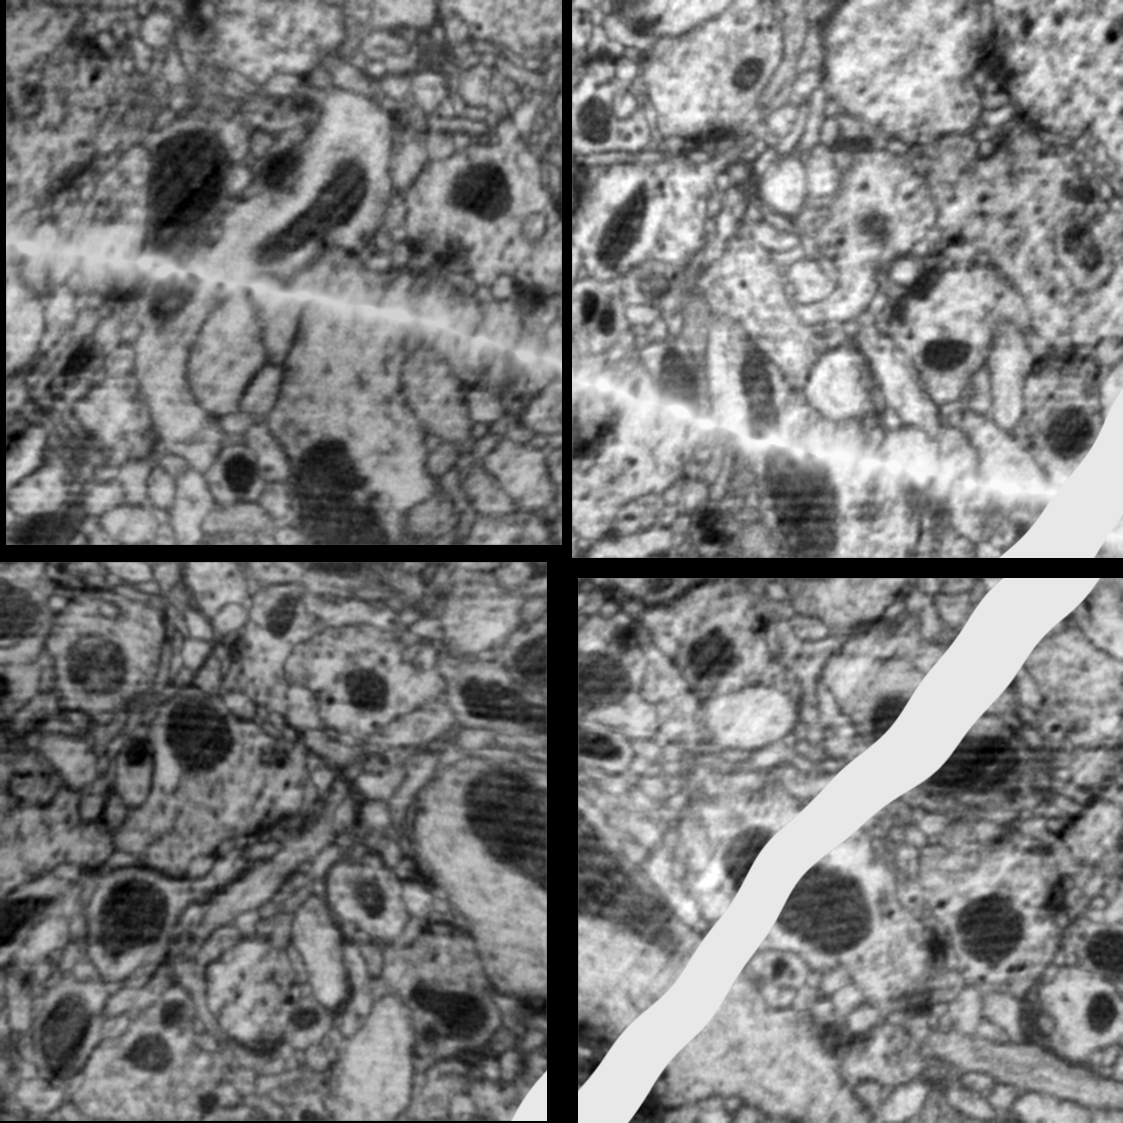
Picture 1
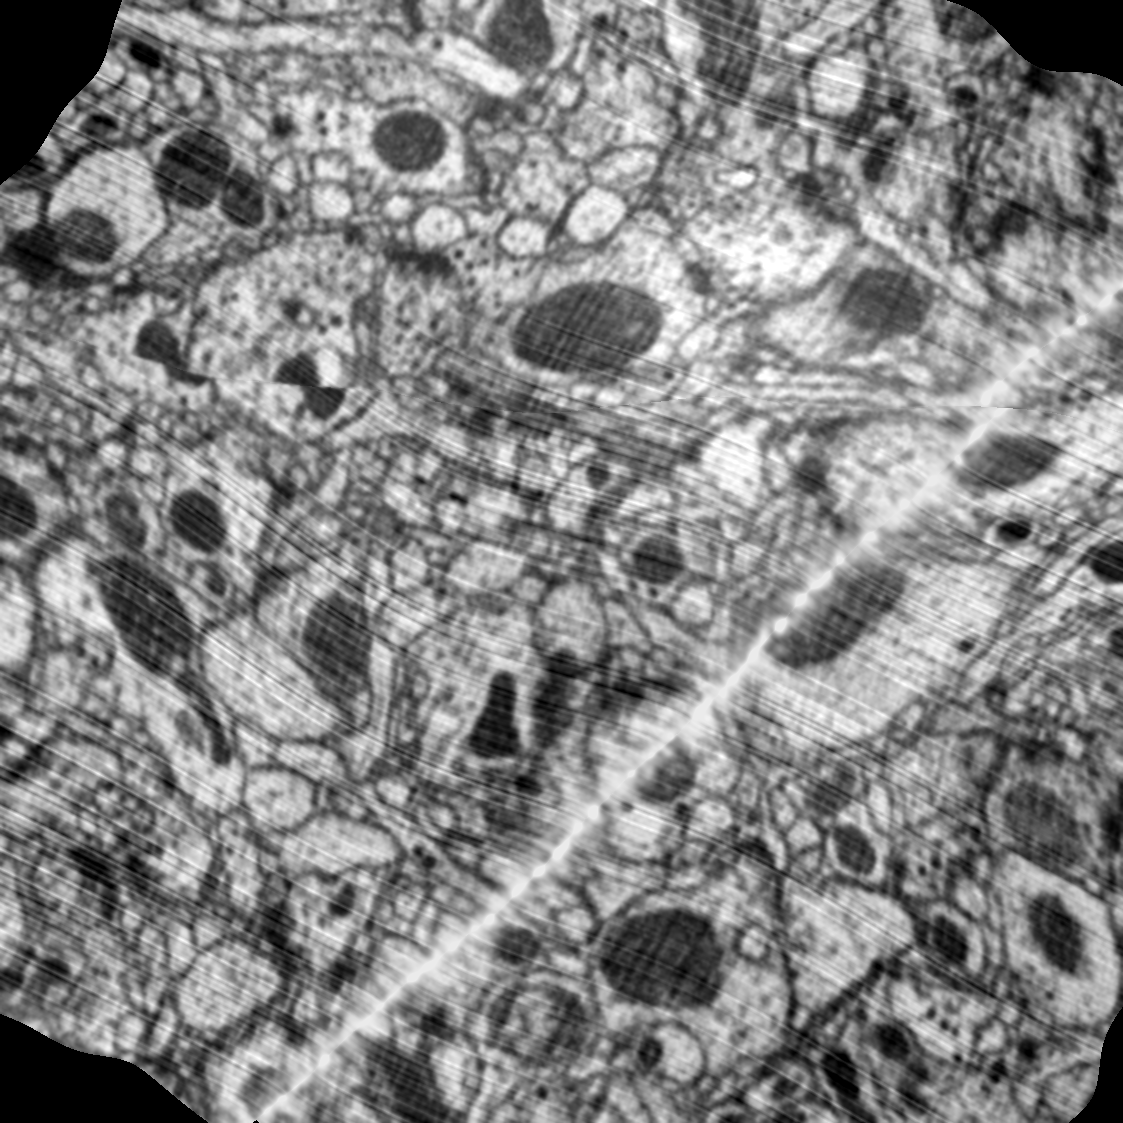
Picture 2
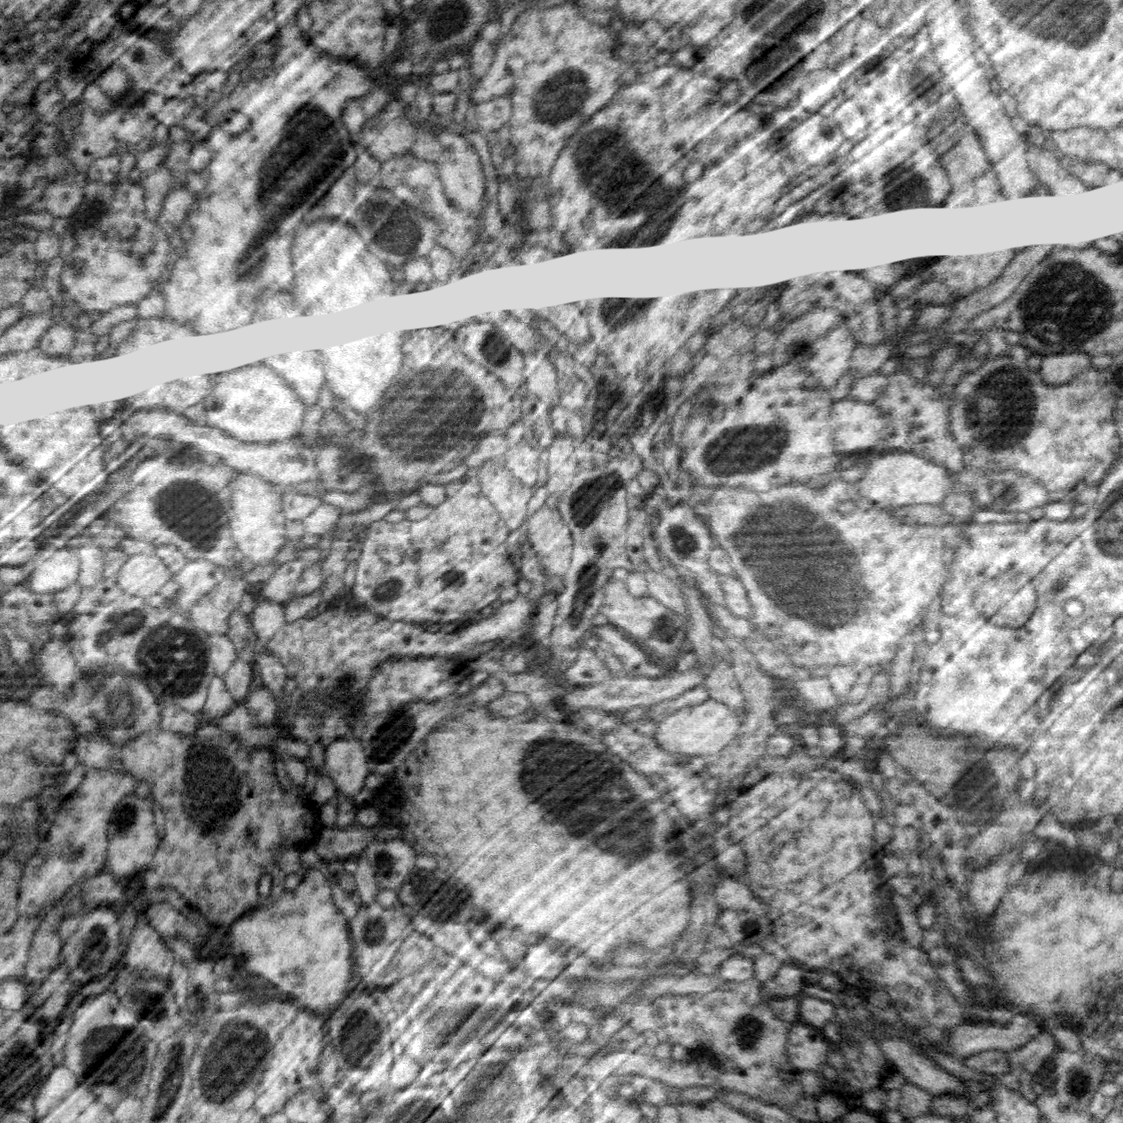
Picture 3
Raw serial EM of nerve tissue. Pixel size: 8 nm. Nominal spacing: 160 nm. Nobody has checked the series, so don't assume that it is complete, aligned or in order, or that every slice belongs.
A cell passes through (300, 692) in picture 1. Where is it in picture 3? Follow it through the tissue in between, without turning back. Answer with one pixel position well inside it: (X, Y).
(346, 761)

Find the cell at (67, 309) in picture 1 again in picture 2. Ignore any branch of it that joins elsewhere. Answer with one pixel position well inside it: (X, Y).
(205, 931)

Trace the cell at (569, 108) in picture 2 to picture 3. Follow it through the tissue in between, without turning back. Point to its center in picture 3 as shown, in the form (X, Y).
(1054, 370)

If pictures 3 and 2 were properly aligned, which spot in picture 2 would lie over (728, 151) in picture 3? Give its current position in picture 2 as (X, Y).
(291, 272)

